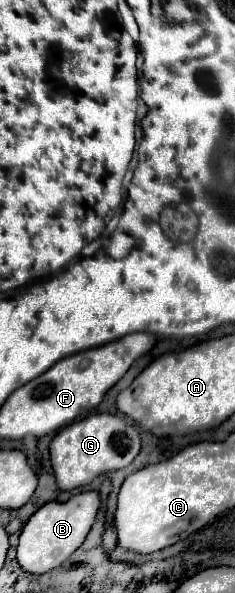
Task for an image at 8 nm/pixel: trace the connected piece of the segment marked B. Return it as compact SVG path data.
M96 490L72 496L68 502L48 502L26 522L18 542L18 564L32 574L44 574L62 566L74 550L86 540L100 508L100 494Z

